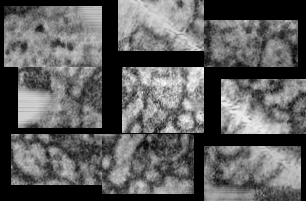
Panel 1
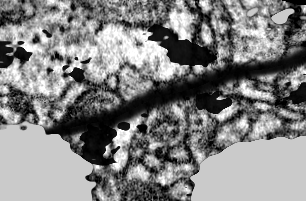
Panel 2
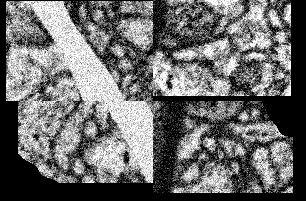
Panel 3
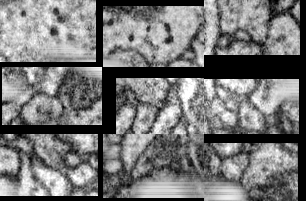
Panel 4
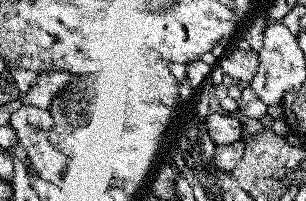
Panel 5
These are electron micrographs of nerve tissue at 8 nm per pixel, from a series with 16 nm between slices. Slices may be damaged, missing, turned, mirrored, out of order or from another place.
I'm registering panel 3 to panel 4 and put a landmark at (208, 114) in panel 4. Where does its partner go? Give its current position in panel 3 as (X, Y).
(139, 64)

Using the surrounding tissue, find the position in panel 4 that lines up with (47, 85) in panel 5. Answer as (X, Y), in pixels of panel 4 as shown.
(53, 73)

